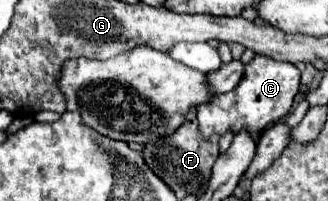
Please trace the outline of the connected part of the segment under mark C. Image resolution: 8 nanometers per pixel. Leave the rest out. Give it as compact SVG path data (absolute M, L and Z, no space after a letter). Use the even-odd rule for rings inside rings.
M255 55L255 59L245 67L245 77L237 85L235 91L215 95L211 103L197 107L197 119L199 119L199 131L205 139L211 135L223 137L225 133L239 133L247 131L251 137L257 137L261 131L265 131L269 125L283 119L293 99L299 91L299 69L293 63L285 61L273 61L265 55Z

